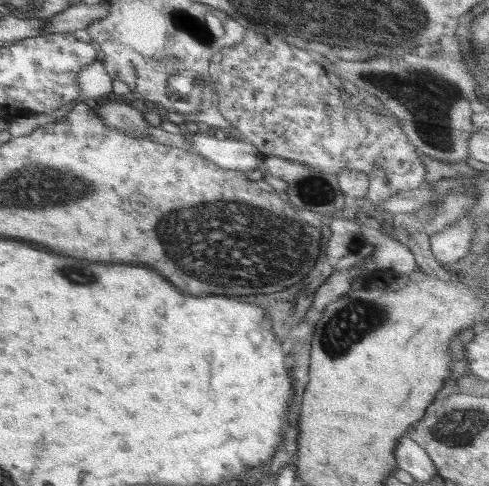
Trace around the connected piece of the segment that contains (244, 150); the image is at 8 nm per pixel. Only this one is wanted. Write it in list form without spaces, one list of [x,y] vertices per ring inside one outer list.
[[[210,133],[189,134],[189,142],[196,153],[224,169],[246,171],[256,167],[256,153],[259,151],[244,138]]]

